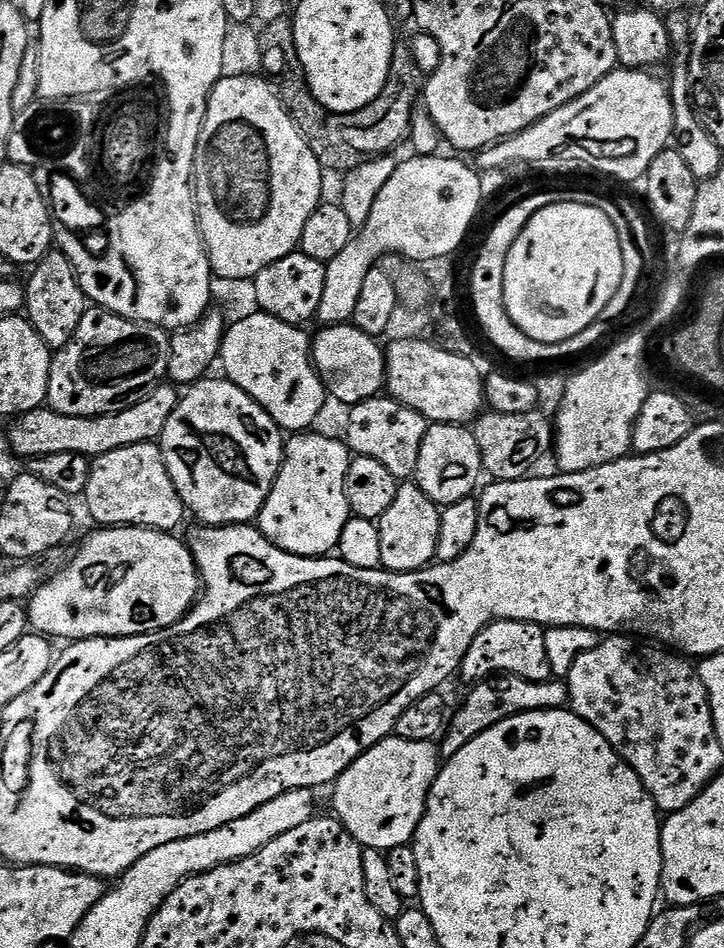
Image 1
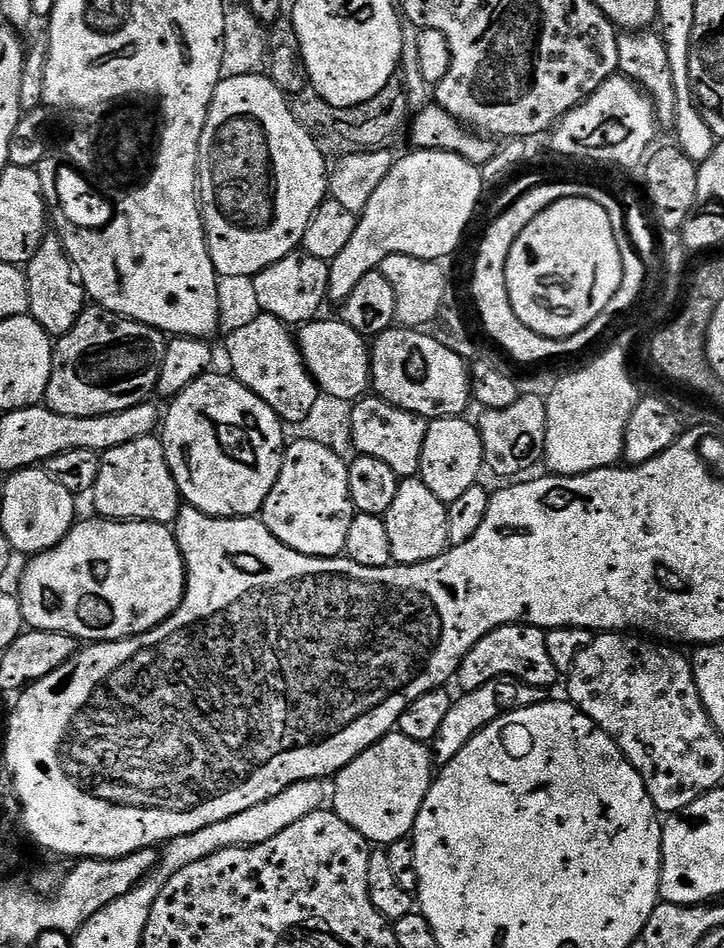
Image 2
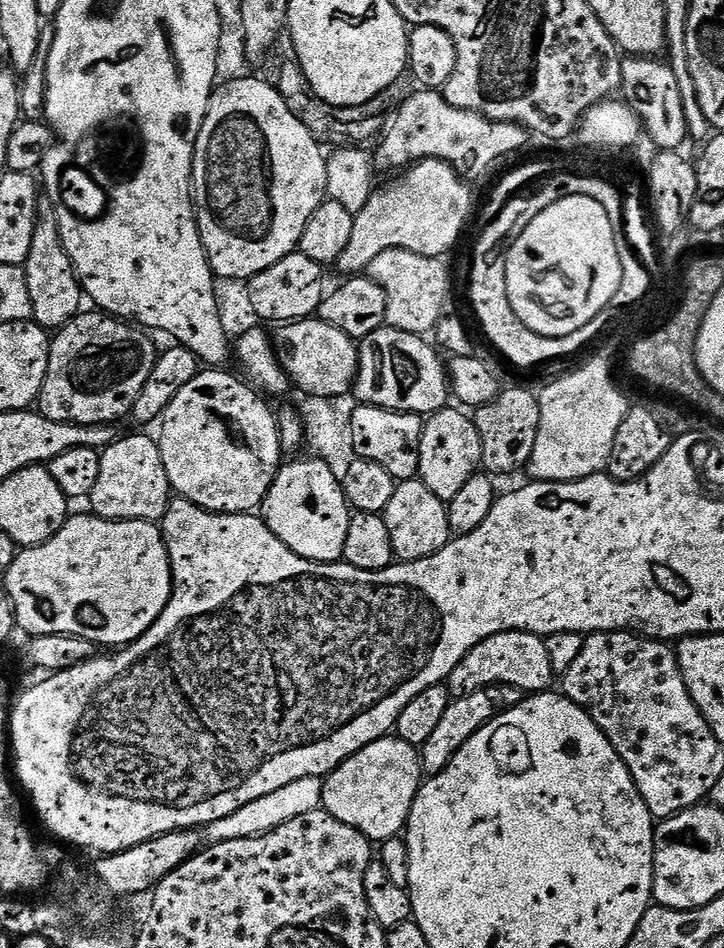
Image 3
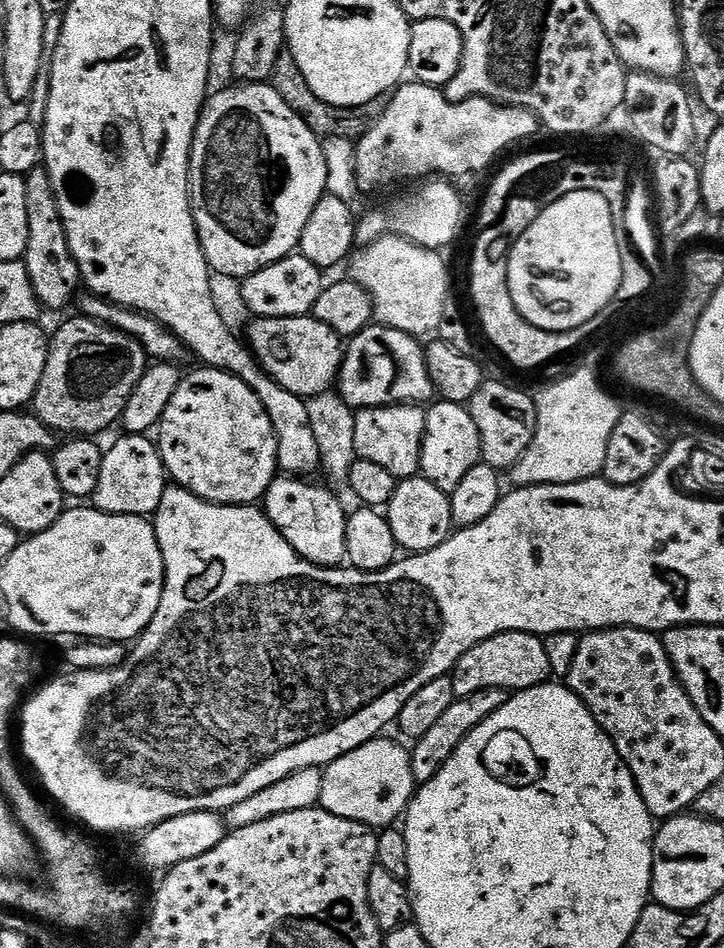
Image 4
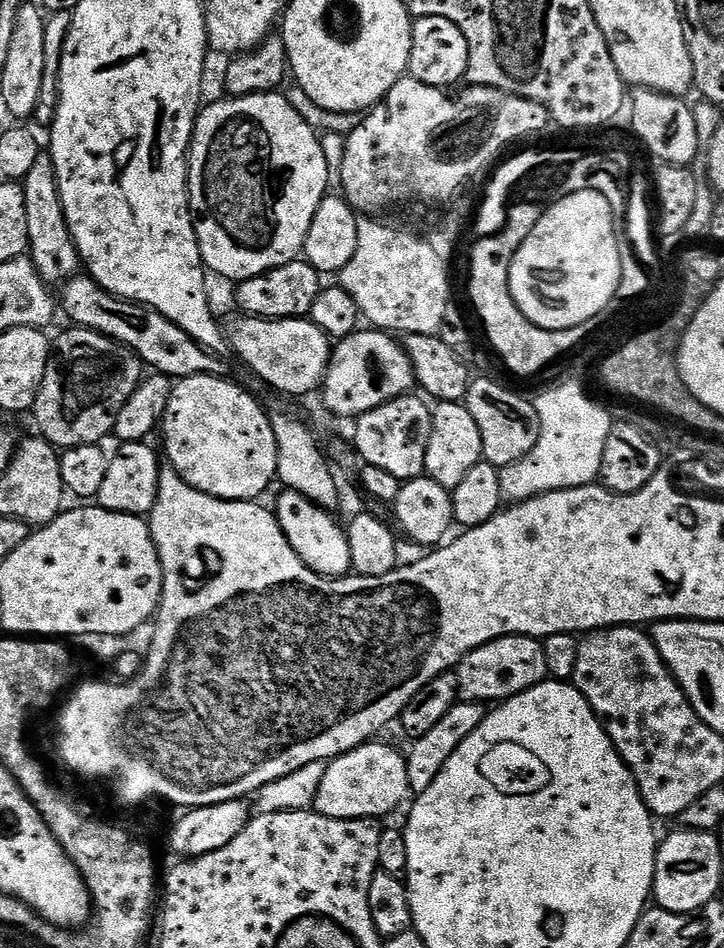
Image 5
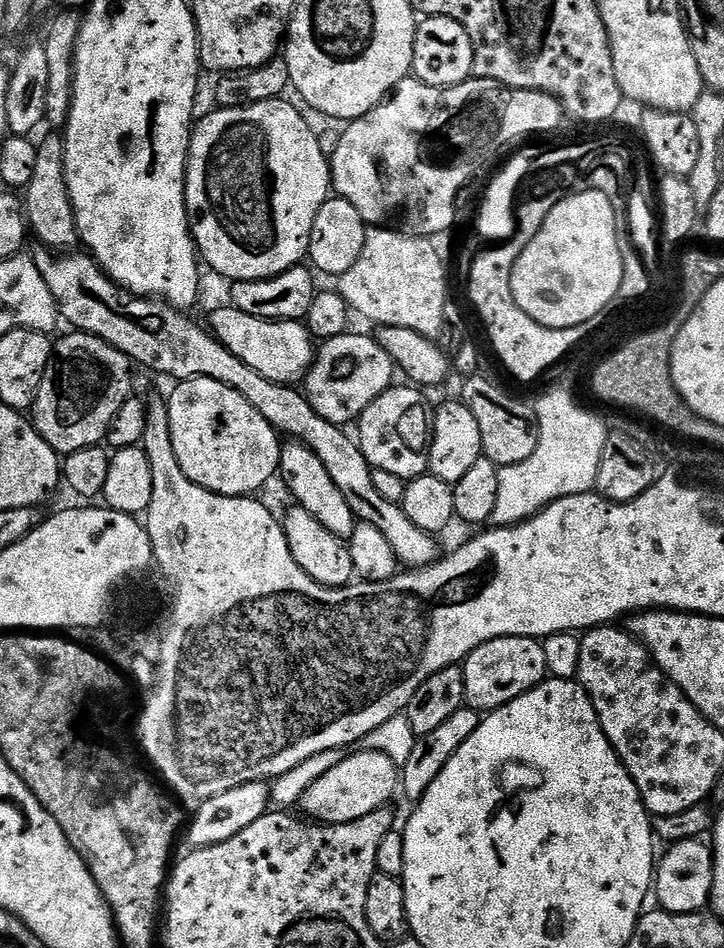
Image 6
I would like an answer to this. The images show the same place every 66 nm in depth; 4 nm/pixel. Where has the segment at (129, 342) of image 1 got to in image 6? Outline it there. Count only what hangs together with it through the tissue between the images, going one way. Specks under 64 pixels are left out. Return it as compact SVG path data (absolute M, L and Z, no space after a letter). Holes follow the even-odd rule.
M72 330L69 333L55 341L52 360L30 409L30 419L38 434L61 454L103 445L114 414L133 395L134 364L126 354L88 332Z

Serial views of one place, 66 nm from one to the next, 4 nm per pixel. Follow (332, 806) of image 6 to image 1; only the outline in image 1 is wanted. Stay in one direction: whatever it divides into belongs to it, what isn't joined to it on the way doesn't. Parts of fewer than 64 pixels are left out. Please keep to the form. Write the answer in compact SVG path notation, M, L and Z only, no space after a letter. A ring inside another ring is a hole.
M393 734L387 740L378 742L370 750L363 752L334 781L334 787L331 789L332 800L336 806L334 815L344 823L348 833L364 848L377 848L378 851L386 854L391 848L412 844L416 839L418 826L422 822L422 814L426 810L428 795L441 767L440 750L433 741L410 742L406 738Z

